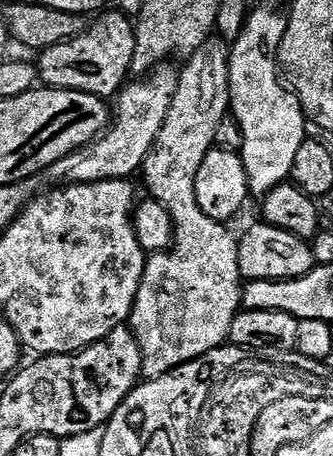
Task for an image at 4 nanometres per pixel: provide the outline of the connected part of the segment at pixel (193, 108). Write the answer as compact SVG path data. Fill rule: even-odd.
M211 38L195 55L184 61L185 69L180 69L171 110L167 110L167 122L163 122L163 130L159 130L159 138L143 165L148 195L161 203L173 219L173 243L168 252L155 252L146 259L143 278L139 282L139 294L135 294L135 306L127 321L141 348L141 375L150 380L224 345L229 338L231 322L235 322L238 312L243 308L238 237L233 237L222 221L207 218L207 214L199 210L199 198L195 198L195 178L199 174L199 166L203 166L203 158L207 158L215 146L215 130L219 130L219 122L223 122L231 112L229 50L230 45L226 41Z

